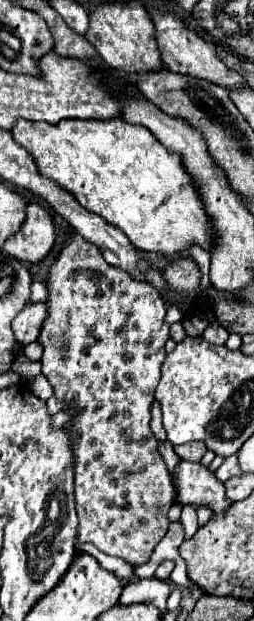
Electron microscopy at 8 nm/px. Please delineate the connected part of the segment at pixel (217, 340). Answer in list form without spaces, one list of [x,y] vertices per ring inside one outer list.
[[[216,322],[210,324],[202,334],[205,340],[218,346],[225,344],[228,336],[229,332],[227,329]]]

